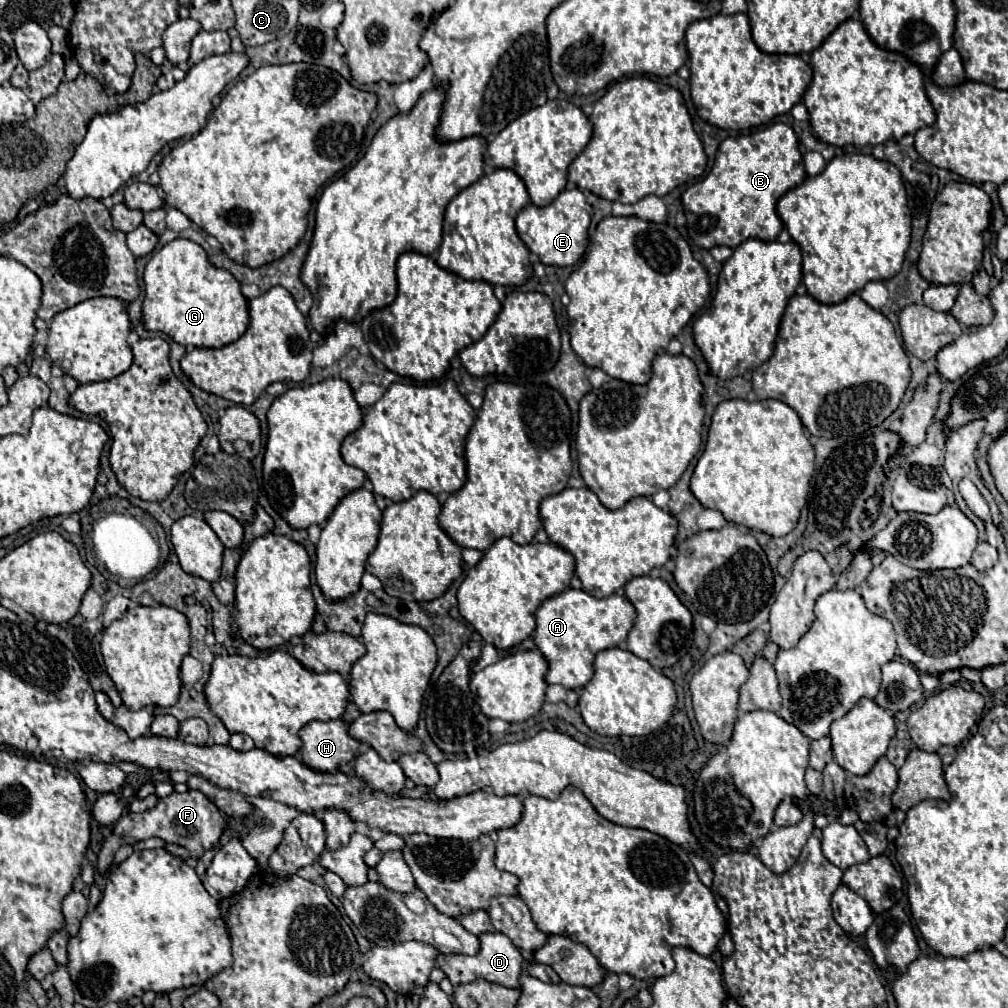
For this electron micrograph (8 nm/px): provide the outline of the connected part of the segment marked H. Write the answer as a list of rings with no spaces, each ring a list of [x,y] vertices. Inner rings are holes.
[[[342,719],[328,723],[312,721],[300,729],[300,759],[318,773],[332,773],[354,759],[360,743],[348,735],[348,725]]]

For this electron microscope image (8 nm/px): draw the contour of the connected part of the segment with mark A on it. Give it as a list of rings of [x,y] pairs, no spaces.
[[[570,589],[546,599],[536,611],[536,633],[534,643],[538,651],[548,661],[548,671],[544,681],[548,685],[562,685],[564,689],[580,691],[594,675],[592,661],[598,651],[620,647],[626,641],[628,631],[636,619],[632,603],[614,593],[604,599],[596,599],[582,589]]]

